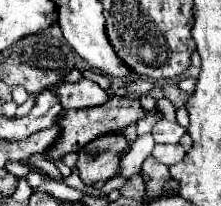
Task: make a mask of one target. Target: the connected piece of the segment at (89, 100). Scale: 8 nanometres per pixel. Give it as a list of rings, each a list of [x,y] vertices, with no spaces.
[[[80,80],[74,84],[62,82],[58,88],[54,88],[54,94],[60,100],[60,106],[64,110],[80,110],[80,108],[92,108],[104,104],[110,94],[102,90],[96,82],[92,80]]]

